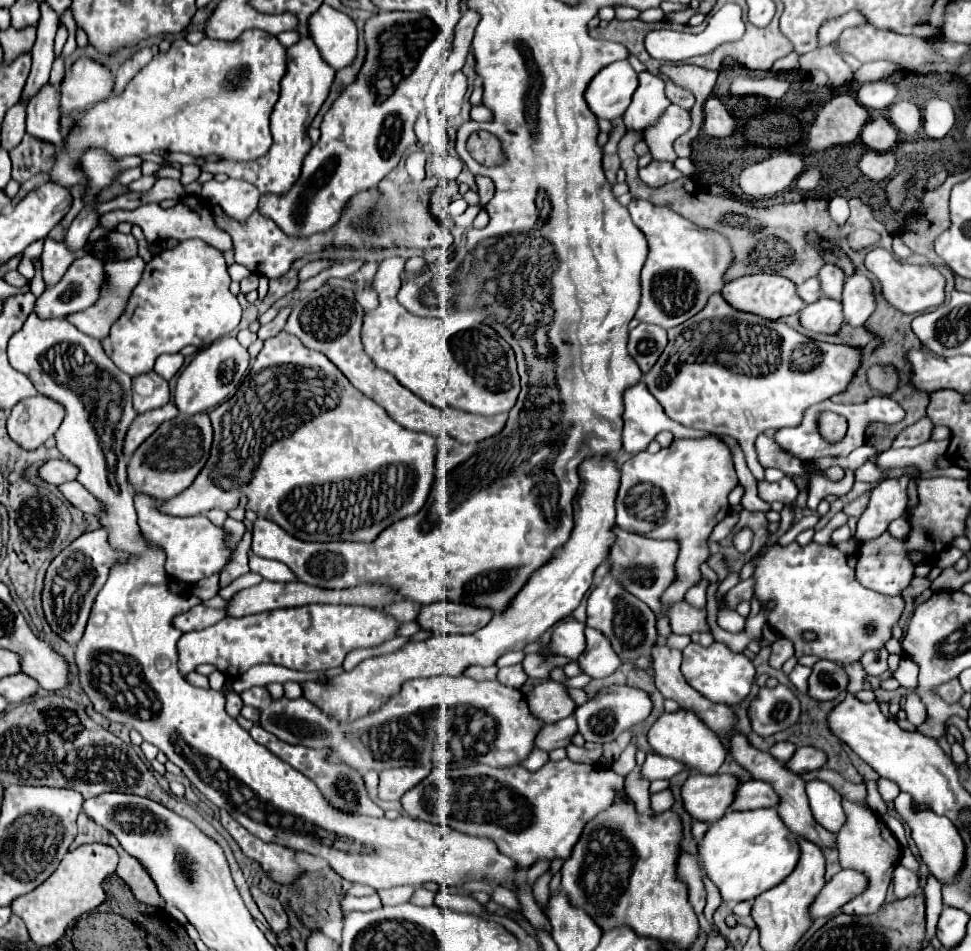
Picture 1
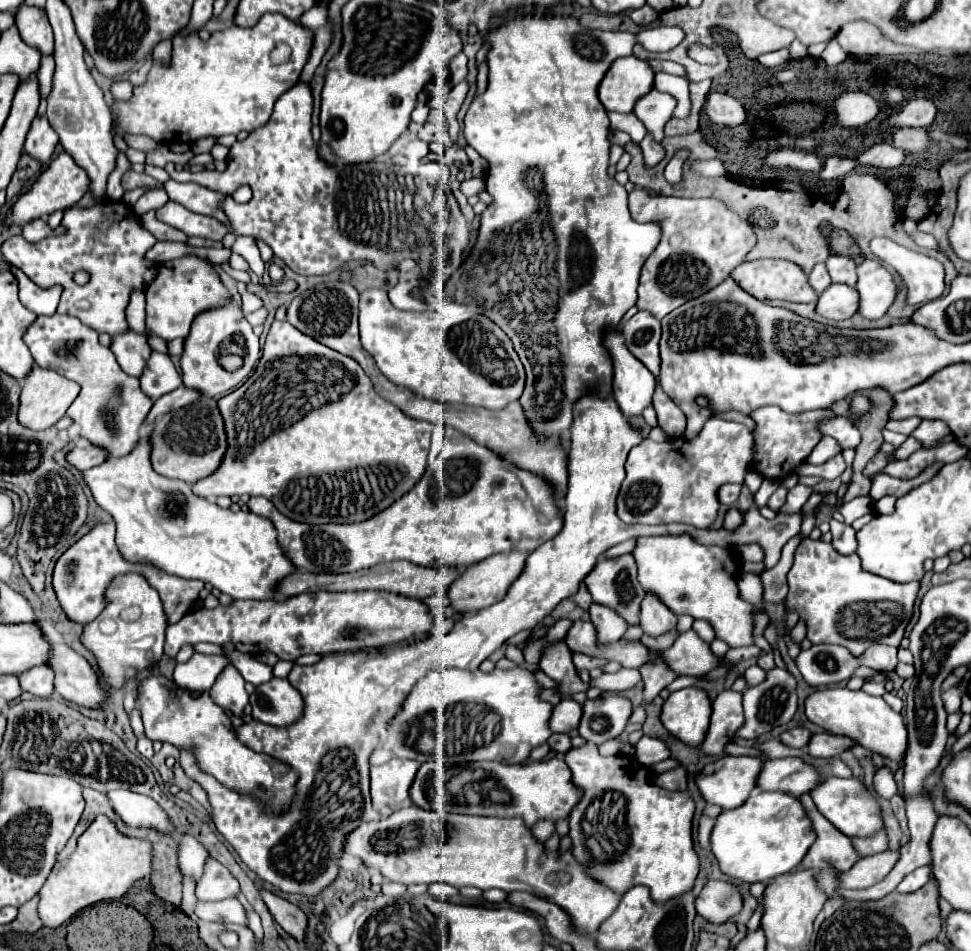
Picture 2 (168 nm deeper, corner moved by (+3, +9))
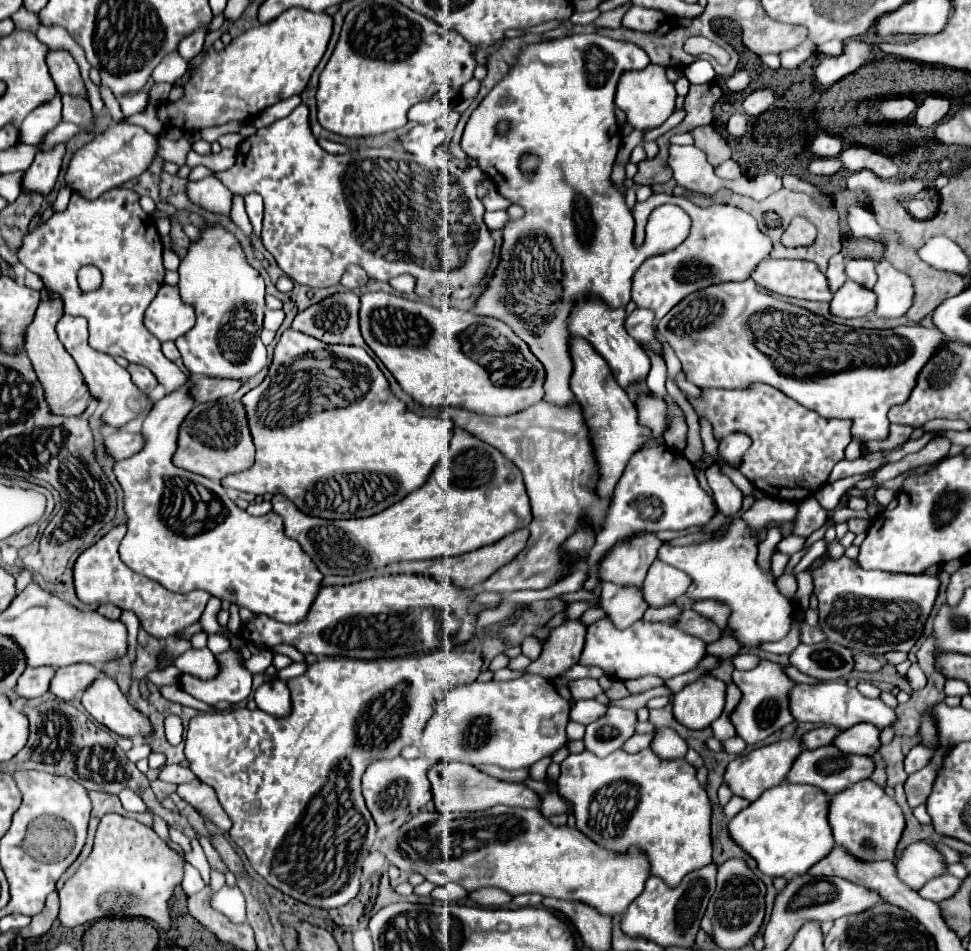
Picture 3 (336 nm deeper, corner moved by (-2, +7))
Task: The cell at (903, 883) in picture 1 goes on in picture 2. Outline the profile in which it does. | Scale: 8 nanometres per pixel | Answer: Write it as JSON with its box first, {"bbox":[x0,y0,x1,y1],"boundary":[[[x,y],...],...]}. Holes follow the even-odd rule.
{"bbox":[898,867,930,893],"boundary":[[[918,867],[902,879],[902,883],[898,885],[898,893],[912,893],[912,891],[920,889],[922,885],[926,885],[928,879],[930,879],[930,869],[928,867]]]}

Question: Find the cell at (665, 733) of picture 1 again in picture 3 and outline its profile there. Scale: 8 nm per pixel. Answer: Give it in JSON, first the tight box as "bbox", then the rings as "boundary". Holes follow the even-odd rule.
{"bbox":[673,673,725,729],"boundary":[[[709,673],[687,683],[673,697],[675,719],[689,729],[709,727],[725,707],[725,683]]]}

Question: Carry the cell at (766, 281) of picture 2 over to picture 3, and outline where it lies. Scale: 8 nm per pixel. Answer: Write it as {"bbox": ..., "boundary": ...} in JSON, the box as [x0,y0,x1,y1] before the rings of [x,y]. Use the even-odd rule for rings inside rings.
{"bbox":[751,259,833,301],"boundary":[[[765,259],[751,275],[759,287],[773,293],[797,299],[831,301],[833,293],[829,289],[827,277],[811,261],[797,259]]]}

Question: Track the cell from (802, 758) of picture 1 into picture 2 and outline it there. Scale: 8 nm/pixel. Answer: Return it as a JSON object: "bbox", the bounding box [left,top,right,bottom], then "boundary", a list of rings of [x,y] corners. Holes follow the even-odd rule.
{"bbox":[808,733,854,757],"boundary":[[[820,733],[820,735],[812,735],[812,737],[810,737],[808,755],[810,755],[810,757],[836,757],[836,755],[840,755],[844,749],[850,749],[852,745],[854,745],[854,741],[850,741],[848,737],[830,735],[830,733]]]}

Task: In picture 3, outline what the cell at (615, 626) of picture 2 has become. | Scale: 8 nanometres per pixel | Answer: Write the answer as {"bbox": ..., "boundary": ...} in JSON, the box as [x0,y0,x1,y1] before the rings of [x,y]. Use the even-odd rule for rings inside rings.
{"bbox":[601,583,649,629],"boundary":[[[603,583],[601,585],[601,607],[607,611],[607,617],[619,629],[623,629],[639,621],[649,605],[643,599],[643,591],[639,587]]]}

